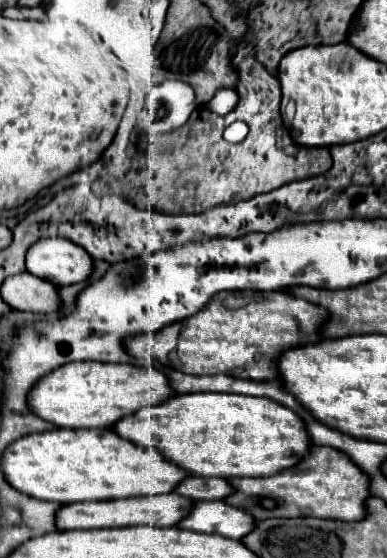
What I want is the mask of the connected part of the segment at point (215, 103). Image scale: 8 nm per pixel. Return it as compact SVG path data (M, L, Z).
M220 89L214 99L208 103L208 109L218 113L218 115L228 115L230 111L234 111L234 107L238 107L240 95L236 89Z

